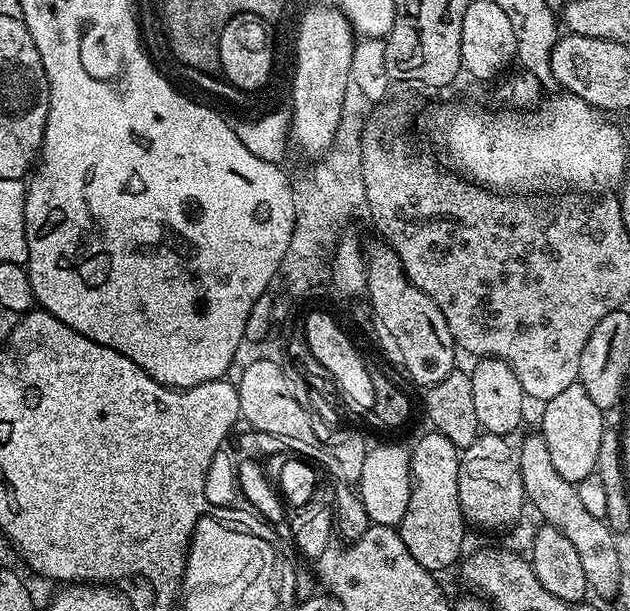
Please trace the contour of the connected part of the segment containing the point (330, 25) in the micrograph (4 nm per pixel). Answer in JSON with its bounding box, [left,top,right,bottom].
[295,11,358,162]

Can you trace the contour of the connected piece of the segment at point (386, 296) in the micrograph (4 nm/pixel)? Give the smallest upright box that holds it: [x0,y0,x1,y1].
[364,243,458,386]

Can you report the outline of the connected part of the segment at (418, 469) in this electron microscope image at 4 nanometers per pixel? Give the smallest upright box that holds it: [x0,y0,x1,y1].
[398,430,466,574]

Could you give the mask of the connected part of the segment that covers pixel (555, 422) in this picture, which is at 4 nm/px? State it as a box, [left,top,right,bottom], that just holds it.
[538,382,606,485]

